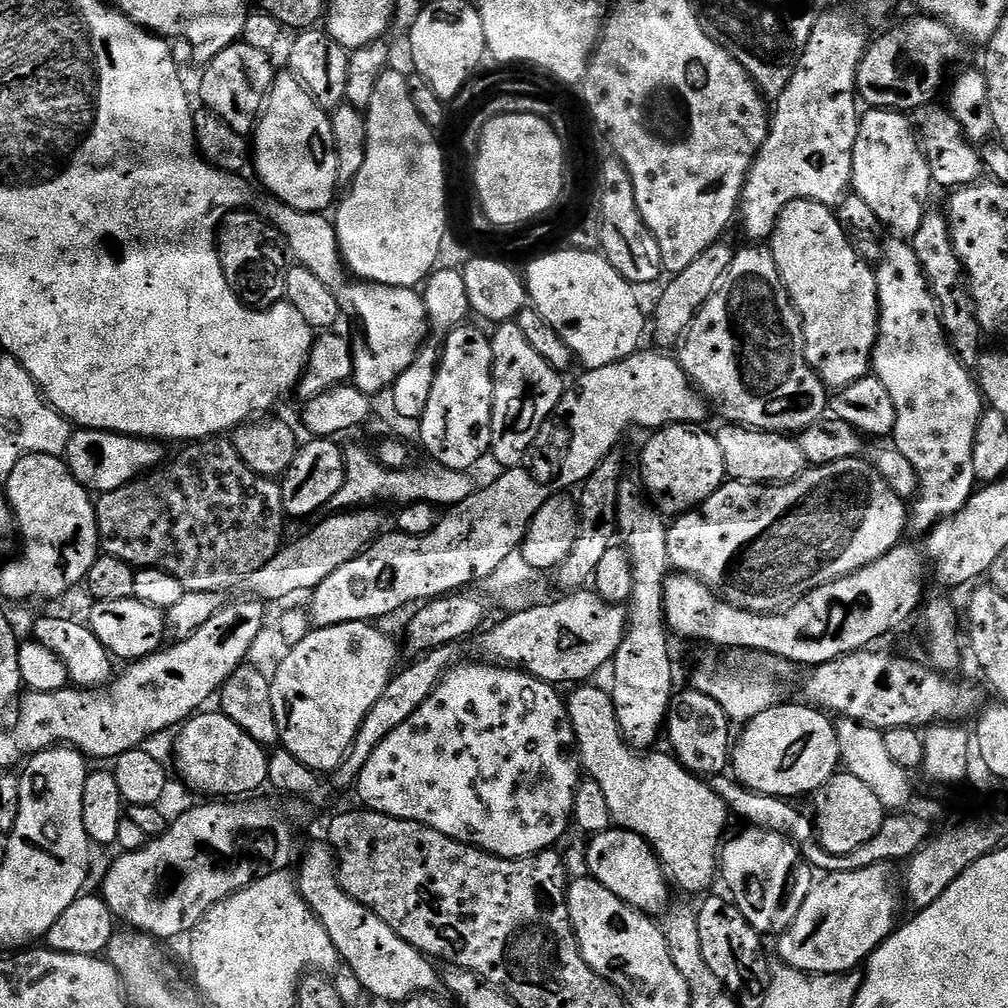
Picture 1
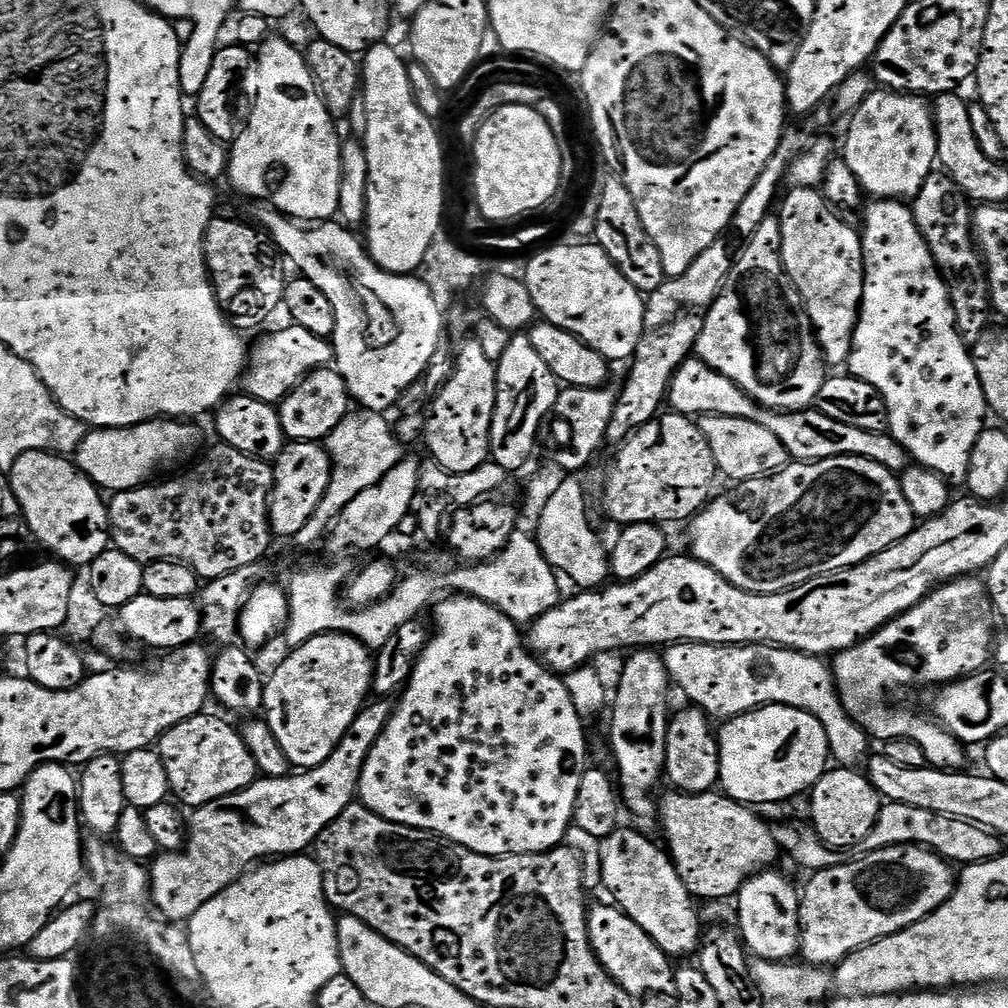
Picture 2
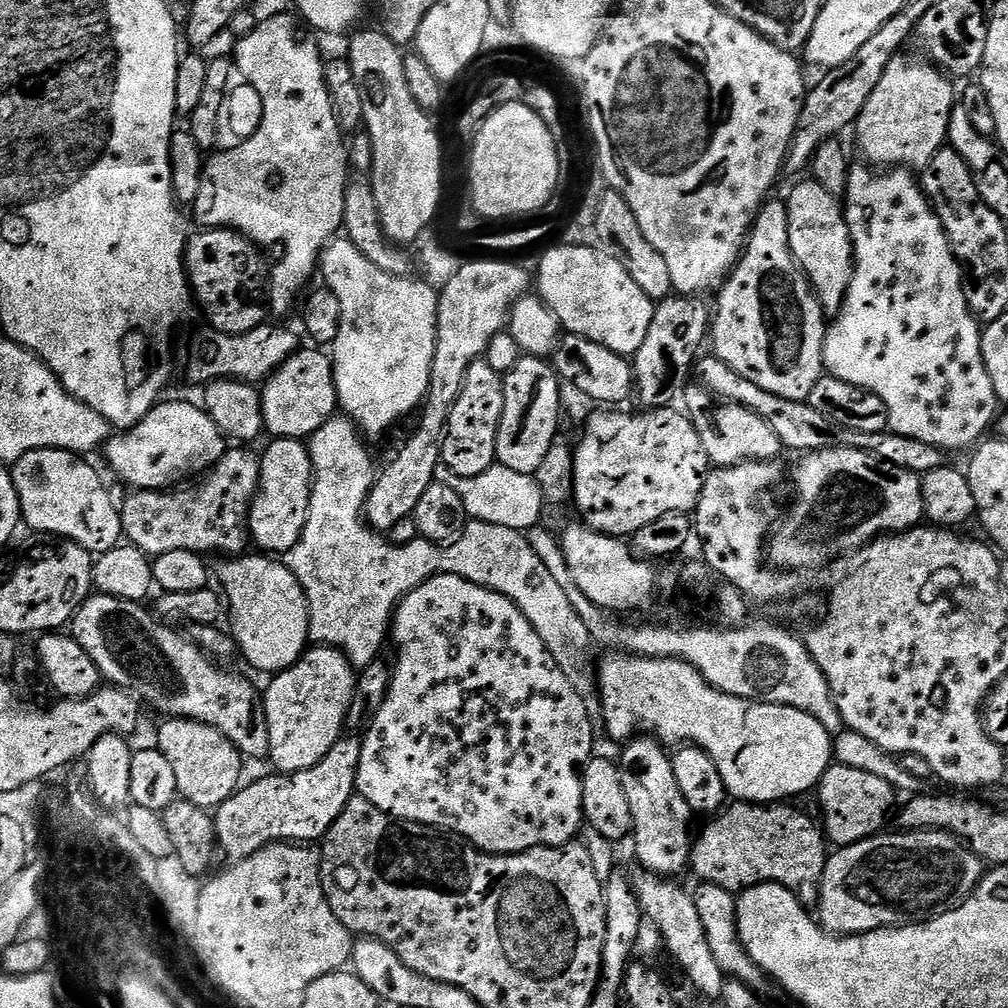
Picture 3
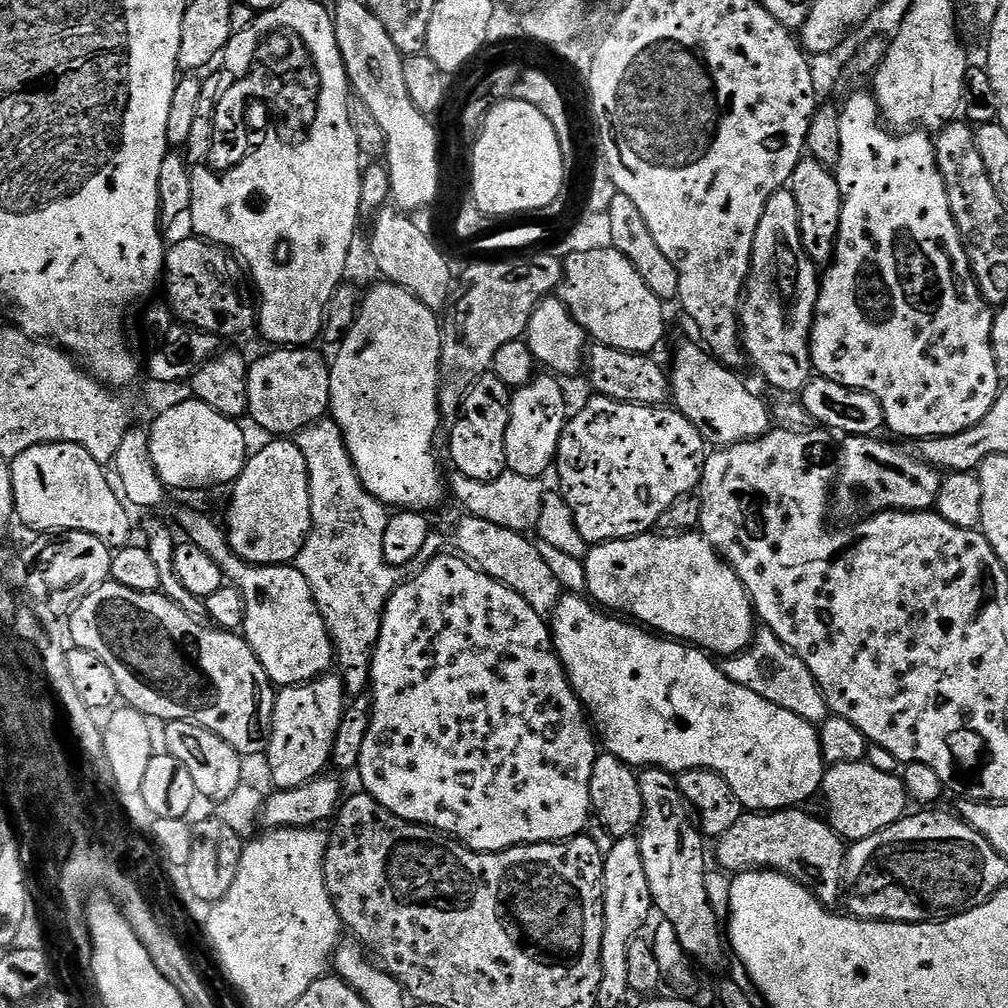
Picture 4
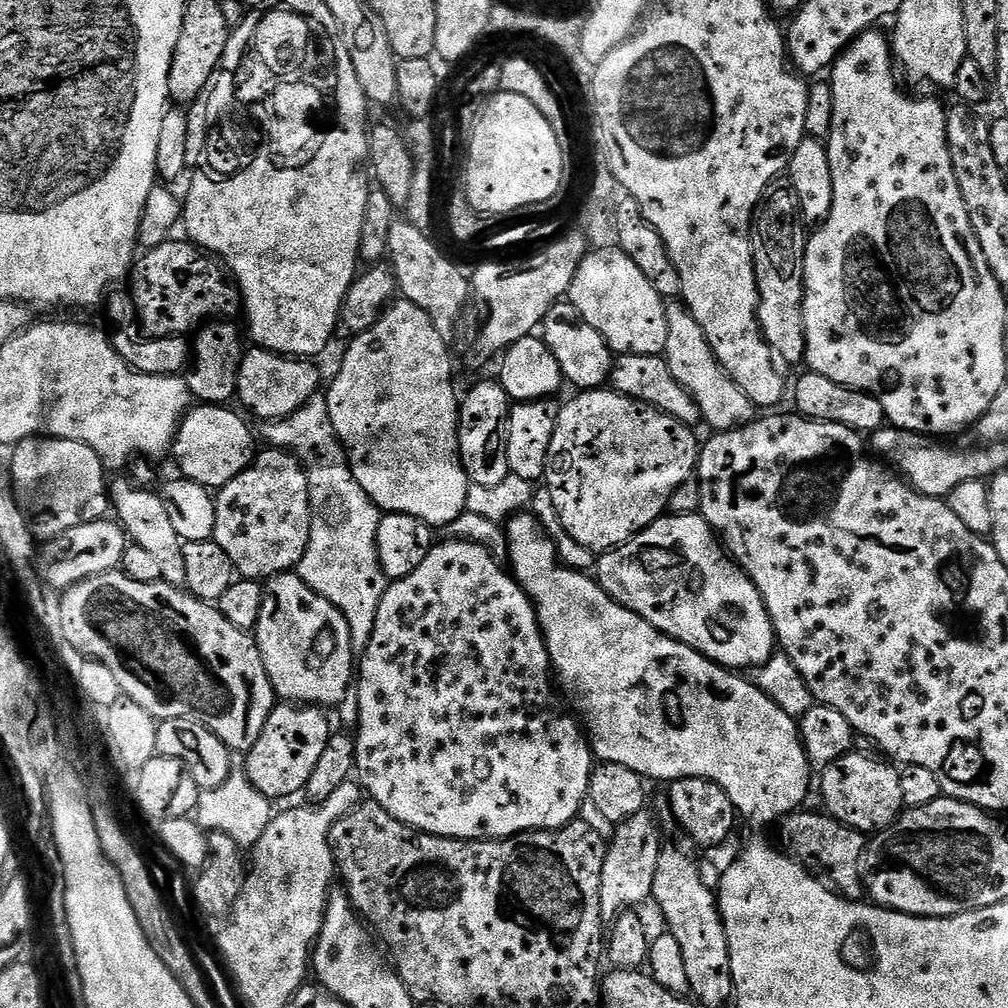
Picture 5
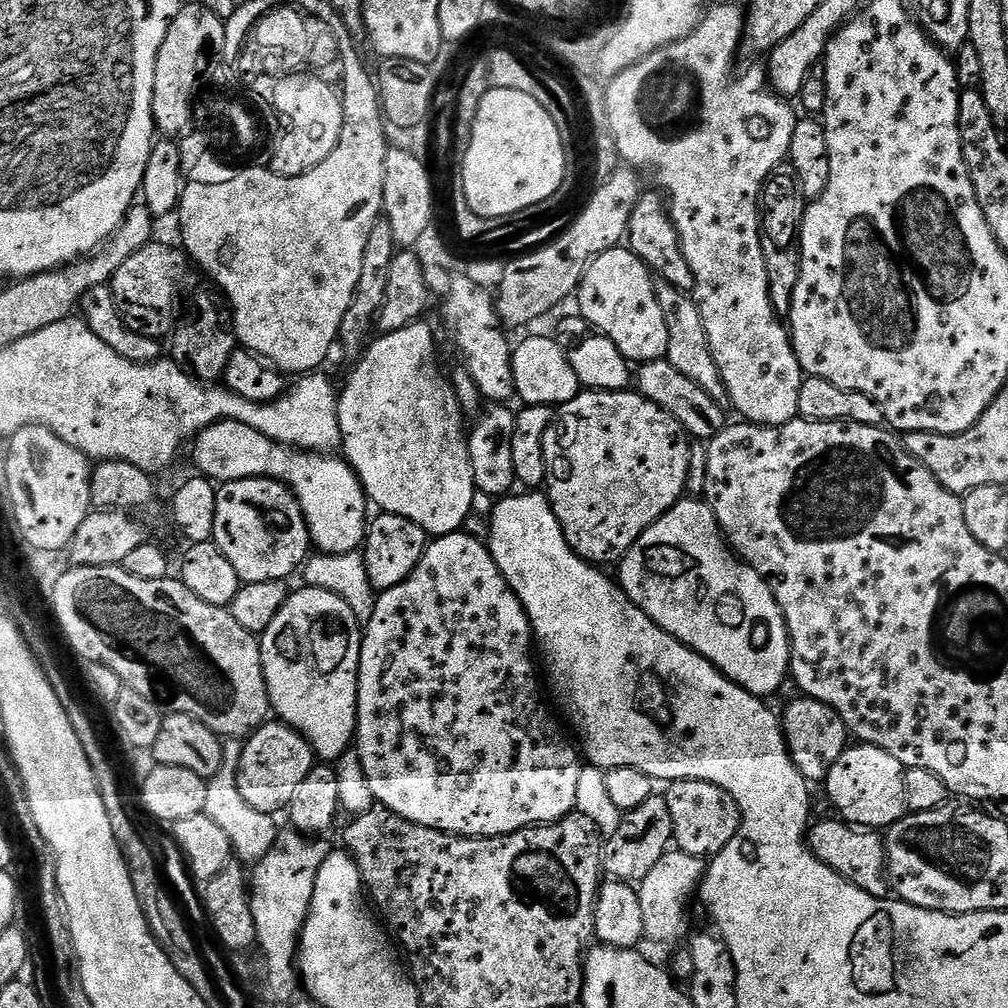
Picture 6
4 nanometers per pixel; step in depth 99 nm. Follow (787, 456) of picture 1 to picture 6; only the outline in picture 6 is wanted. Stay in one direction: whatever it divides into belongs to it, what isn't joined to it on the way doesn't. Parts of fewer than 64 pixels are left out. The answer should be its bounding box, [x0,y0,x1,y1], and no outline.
[656,280,725,400]

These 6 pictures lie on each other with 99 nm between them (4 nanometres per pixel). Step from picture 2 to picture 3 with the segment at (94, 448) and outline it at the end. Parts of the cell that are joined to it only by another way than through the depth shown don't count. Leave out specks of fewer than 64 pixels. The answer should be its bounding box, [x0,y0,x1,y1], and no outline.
[102,400,226,490]

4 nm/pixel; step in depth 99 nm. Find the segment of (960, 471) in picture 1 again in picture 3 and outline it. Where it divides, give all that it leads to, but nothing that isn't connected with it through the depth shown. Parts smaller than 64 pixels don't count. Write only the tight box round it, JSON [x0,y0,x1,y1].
[824,163,998,454]

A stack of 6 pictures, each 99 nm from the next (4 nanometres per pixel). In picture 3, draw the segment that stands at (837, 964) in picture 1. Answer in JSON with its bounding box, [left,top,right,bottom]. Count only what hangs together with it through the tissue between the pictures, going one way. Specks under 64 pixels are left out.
[818,830,986,936]

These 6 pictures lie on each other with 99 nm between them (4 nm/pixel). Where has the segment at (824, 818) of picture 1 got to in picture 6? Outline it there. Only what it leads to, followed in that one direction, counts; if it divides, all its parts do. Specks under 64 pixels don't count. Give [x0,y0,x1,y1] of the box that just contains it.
[822,742,906,830]

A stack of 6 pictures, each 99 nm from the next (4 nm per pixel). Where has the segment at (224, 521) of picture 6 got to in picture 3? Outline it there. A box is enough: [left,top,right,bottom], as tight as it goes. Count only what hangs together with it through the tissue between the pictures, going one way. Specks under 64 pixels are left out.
[248,438,312,554]

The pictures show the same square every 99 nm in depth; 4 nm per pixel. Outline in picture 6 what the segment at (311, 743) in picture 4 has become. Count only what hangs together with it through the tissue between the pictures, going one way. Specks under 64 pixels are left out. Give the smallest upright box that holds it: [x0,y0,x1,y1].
[234,722,314,814]

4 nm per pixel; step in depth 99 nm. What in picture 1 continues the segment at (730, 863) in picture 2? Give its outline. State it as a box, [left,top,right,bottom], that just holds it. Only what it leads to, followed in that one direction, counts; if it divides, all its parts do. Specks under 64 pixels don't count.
[566,686,730,893]

